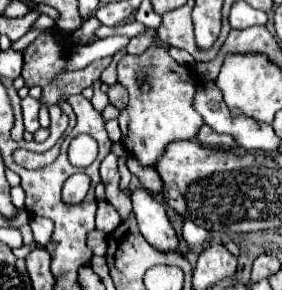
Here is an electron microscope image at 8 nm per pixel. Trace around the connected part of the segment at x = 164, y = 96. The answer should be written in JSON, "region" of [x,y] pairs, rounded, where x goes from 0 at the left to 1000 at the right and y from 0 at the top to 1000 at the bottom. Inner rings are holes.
{"region":[[[535,155],[500,190],[443,190],[415,217],[415,279],[429,293],[443,293],[457,314],[457,362],[422,397],[422,438],[436,459],[436,493],[443,493],[450,521],[472,528],[500,555],[500,569],[543,569],[557,555],[557,541],[578,534],[578,514],[592,507],[592,493],[628,486],[628,479],[684,479],[699,466],[706,438],[720,431],[706,390],[691,390],[691,376],[684,376],[691,272],[684,272],[684,259],[670,259],[670,245],[656,231],[635,231],[635,217],[599,190],[592,162]],[[493,259],[514,259],[543,286],[543,328],[507,328],[493,314],[493,293],[486,293]]]}

